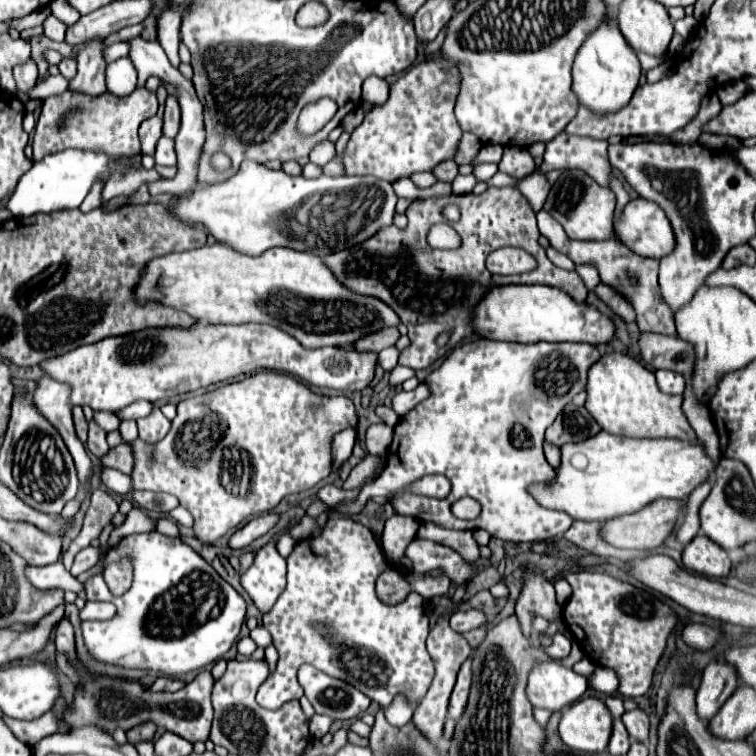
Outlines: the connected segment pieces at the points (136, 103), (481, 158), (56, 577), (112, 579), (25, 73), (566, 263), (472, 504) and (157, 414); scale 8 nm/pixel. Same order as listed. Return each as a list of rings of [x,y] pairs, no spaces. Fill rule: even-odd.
[[[145,88],[131,92],[129,96],[117,98],[109,92],[103,96],[85,96],[75,92],[63,92],[49,96],[41,108],[41,116],[33,134],[33,162],[67,148],[97,150],[111,156],[135,156],[141,152],[137,130],[145,118],[157,114],[157,96]]]
[[[485,144],[479,154],[471,160],[471,164],[481,164],[481,162],[499,162],[501,160],[501,154],[503,154],[503,148],[501,146],[491,146],[491,144]]]
[[[61,560],[55,564],[49,564],[49,566],[41,566],[41,568],[31,566],[31,568],[27,568],[27,576],[29,576],[31,584],[41,590],[63,588],[63,590],[71,590],[75,594],[79,594],[83,590],[83,584],[63,568]]]
[[[121,558],[113,564],[109,564],[103,572],[103,578],[111,590],[111,594],[121,596],[131,588],[133,582],[133,564],[131,558]]]
[[[29,58],[25,64],[19,64],[13,68],[13,76],[15,76],[15,82],[17,82],[17,90],[23,94],[27,92],[29,88],[35,86],[39,74],[37,74],[37,64],[33,62],[33,58]]]
[[[547,248],[547,258],[555,264],[555,266],[559,266],[559,268],[565,268],[565,270],[575,270],[575,264],[565,256],[565,254],[561,254],[559,250],[555,250],[555,248]]]
[[[461,498],[461,500],[457,500],[453,504],[453,514],[457,518],[463,518],[463,516],[479,516],[479,512],[481,512],[481,506],[473,498]]]
[[[153,406],[151,414],[137,420],[139,426],[139,438],[147,444],[157,444],[171,428],[171,422],[163,416],[159,406]]]

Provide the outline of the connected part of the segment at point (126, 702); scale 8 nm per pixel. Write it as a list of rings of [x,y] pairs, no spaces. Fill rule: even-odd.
[[[63,618],[57,624],[55,630],[55,640],[57,640],[57,652],[67,654],[69,664],[73,670],[79,674],[79,684],[73,694],[73,702],[69,708],[63,712],[63,722],[75,730],[81,726],[97,726],[109,734],[113,734],[117,728],[129,730],[145,722],[153,722],[157,728],[163,728],[167,732],[173,732],[189,742],[205,742],[209,738],[211,730],[211,720],[213,720],[213,706],[211,706],[211,690],[213,690],[213,676],[209,670],[203,670],[195,676],[193,682],[189,682],[183,690],[179,692],[151,692],[143,684],[135,680],[125,680],[125,678],[113,678],[113,676],[93,676],[85,674],[81,670],[81,664],[75,654],[75,632],[73,624]]]

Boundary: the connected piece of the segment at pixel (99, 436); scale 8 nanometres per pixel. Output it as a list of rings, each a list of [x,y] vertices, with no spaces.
[[[92,419],[89,422],[89,436],[87,436],[87,442],[85,442],[87,450],[89,450],[89,452],[93,452],[95,456],[103,456],[103,454],[109,450],[106,436],[107,433],[105,430],[100,428],[95,420]]]

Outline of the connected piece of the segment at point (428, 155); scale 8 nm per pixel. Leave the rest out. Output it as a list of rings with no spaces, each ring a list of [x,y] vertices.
[[[439,54],[435,60],[425,60],[405,72],[397,82],[391,84],[391,96],[383,106],[375,106],[371,112],[365,114],[363,124],[351,134],[349,144],[343,152],[345,174],[355,176],[375,176],[379,180],[395,182],[399,178],[409,178],[415,172],[431,172],[443,160],[451,160],[457,144],[461,140],[461,128],[455,120],[453,106],[457,96],[457,80],[459,72],[455,64],[441,58]]]

